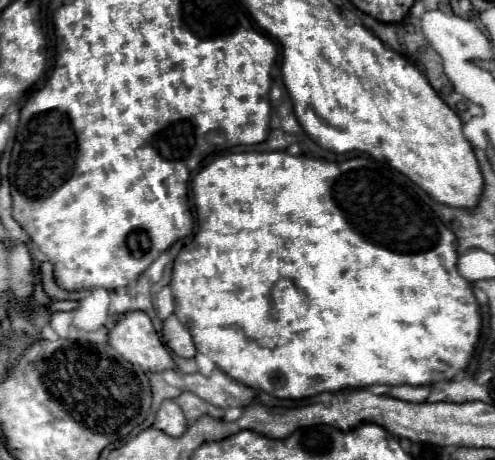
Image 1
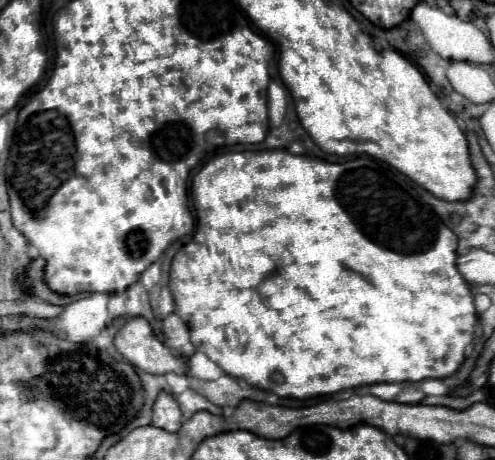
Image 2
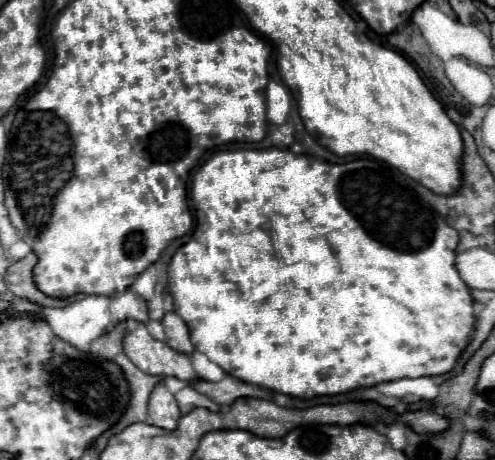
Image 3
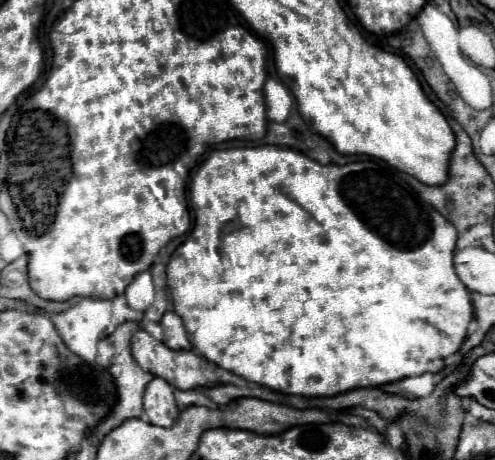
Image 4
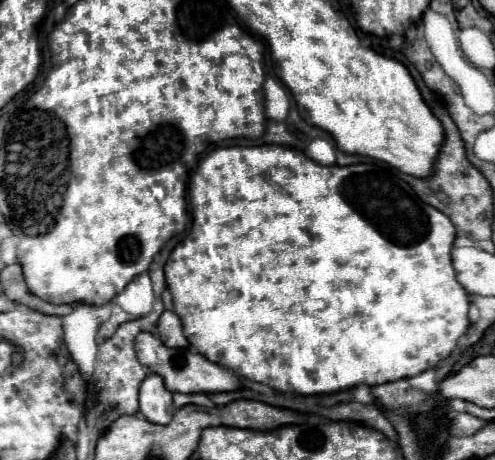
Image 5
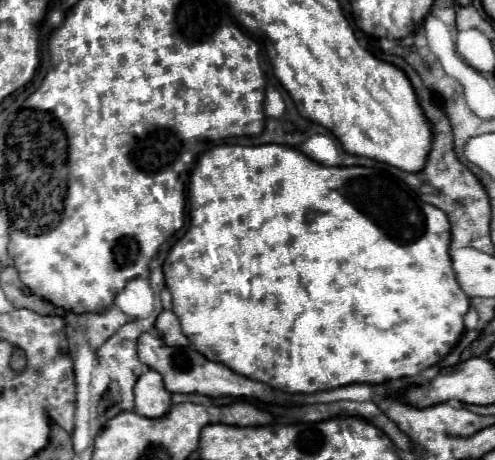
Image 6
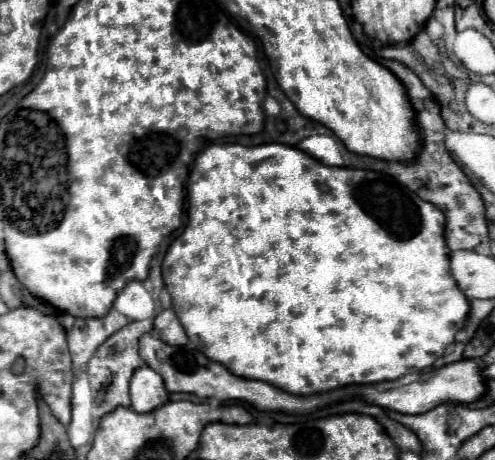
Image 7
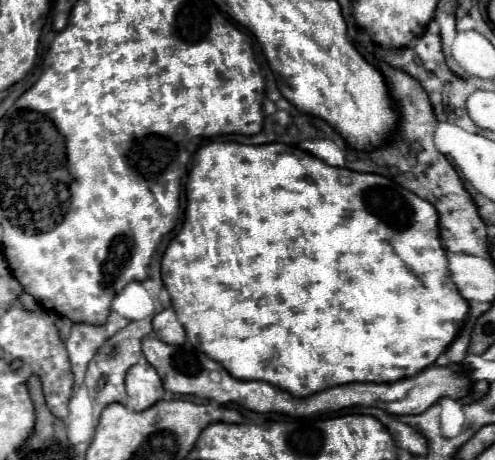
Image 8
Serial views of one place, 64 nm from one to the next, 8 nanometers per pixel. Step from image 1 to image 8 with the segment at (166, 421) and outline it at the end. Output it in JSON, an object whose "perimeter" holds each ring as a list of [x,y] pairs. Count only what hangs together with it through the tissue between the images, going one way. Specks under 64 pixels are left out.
{"perimeter":[[[142,358],[128,370],[126,376],[126,392],[128,392],[128,408],[130,410],[146,410],[164,398],[164,386],[158,372]]]}

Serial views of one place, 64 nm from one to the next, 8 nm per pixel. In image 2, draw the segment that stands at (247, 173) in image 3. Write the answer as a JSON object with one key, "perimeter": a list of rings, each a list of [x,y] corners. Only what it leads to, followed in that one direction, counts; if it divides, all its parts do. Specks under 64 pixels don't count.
{"perimeter":[[[287,149],[226,152],[226,154],[220,154],[220,156],[212,158],[208,164],[204,164],[200,168],[200,172],[192,178],[192,198],[194,198],[194,208],[196,208],[196,216],[198,216],[198,230],[194,233],[192,242],[178,250],[178,254],[172,260],[172,268],[170,268],[170,290],[172,290],[174,306],[176,306],[174,312],[190,328],[190,340],[196,346],[196,350],[206,354],[226,374],[230,374],[230,376],[234,376],[238,380],[244,380],[250,386],[274,392],[274,394],[278,394],[282,398],[298,398],[298,400],[314,398],[314,396],[320,396],[320,394],[336,394],[340,390],[370,386],[370,384],[378,384],[378,382],[398,382],[398,384],[402,384],[402,382],[420,382],[420,380],[426,380],[426,378],[442,380],[442,378],[452,376],[464,364],[466,346],[472,344],[472,340],[474,340],[476,320],[478,320],[478,314],[476,314],[476,308],[474,308],[474,294],[472,294],[470,284],[460,276],[460,272],[456,268],[456,246],[458,246],[456,244],[456,234],[436,216],[436,212],[430,206],[426,206],[410,188],[406,188],[400,178],[402,178],[402,174],[398,174],[394,168],[390,168],[388,164],[384,164],[380,160],[368,158],[368,156],[360,156],[360,158],[342,162],[342,164],[332,164],[332,162],[318,160],[318,158],[312,156],[290,154]]]}

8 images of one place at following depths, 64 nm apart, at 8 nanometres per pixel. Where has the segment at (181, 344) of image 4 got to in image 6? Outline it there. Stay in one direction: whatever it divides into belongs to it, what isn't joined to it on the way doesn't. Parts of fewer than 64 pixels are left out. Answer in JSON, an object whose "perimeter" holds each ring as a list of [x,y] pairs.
{"perimeter":[[[164,310],[158,320],[156,320],[156,332],[160,334],[160,338],[168,344],[168,346],[188,346],[186,336],[182,334],[180,322],[176,318],[174,312]]]}

